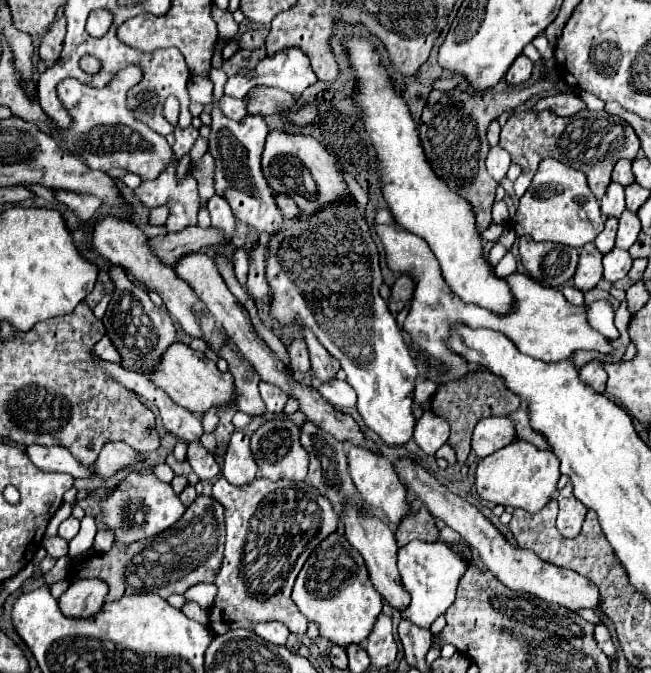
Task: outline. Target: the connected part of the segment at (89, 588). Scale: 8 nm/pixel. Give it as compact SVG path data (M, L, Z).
M82 578L68 586L68 590L58 598L60 610L70 618L94 616L108 594L108 584L96 578Z

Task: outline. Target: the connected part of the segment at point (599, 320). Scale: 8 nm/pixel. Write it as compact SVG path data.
M596 300L592 304L586 306L586 318L590 320L588 324L598 330L600 334L604 334L606 338L617 339L620 333L614 326L614 308L608 300Z

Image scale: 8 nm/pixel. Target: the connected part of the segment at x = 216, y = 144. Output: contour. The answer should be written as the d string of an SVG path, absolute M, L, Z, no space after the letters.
M190 80L190 100L200 104L213 105L211 112L212 132L210 132L210 154L216 158L216 164L226 162L228 166L216 166L216 194L226 198L234 210L234 216L242 220L248 226L254 226L258 230L264 230L268 234L274 234L284 226L284 218L280 210L276 208L274 194L270 186L264 182L264 176L260 174L260 154L264 148L264 138L268 134L268 126L264 122L264 116L246 116L242 120L230 120L221 115L218 102L213 96L213 83L206 80Z

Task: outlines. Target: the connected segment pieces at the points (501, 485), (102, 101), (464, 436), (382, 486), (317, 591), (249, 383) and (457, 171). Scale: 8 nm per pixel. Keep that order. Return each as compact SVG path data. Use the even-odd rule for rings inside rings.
M516 440L478 462L476 490L478 496L486 502L538 512L558 492L558 478L560 478L558 468L560 460L556 458L554 452L540 450L524 440Z
M126 66L104 90L88 88L74 78L60 82L58 96L74 118L72 130L58 132L56 140L60 142L60 146L68 148L72 154L82 156L90 168L102 172L110 172L112 168L126 168L138 174L142 180L158 178L172 164L174 152L164 136L156 134L142 122L132 118L132 114L128 114L124 98L134 82L140 82L140 78L142 74L138 66Z
M478 370L462 382L438 386L436 394L432 396L430 408L434 410L434 414L442 416L450 424L448 444L456 450L458 462L464 464L468 454L470 454L470 438L472 438L474 426L486 416L510 416L510 414L514 414L520 408L520 396L514 394L512 390L508 390L500 376L490 374L488 370Z
M352 446L348 450L348 462L350 462L350 476L356 484L362 500L366 502L366 506L370 510L376 510L376 508L382 510L386 522L390 526L398 526L398 522L410 512L408 510L410 504L408 504L408 492L406 492L404 484L398 480L392 462L380 454L374 454L374 452L358 448L358 446Z
M340 532L324 538L324 542L320 542L320 546L316 546L316 550L310 554L296 578L292 600L308 620L318 622L320 636L338 646L348 646L352 642L360 644L366 640L376 616L382 612L382 598L370 584L362 556Z
M224 346L224 350L218 356L228 362L230 372L234 376L236 394L238 394L238 400L236 400L238 410L242 410L250 416L260 416L264 412L264 402L258 392L260 376L256 376L254 368L248 362L244 362L240 358L240 354L236 350L232 350L230 346Z
M534 88L512 90L504 94L484 94L484 98L476 98L460 90L448 90L448 92L432 90L428 104L424 106L418 130L426 160L436 172L436 176L448 184L448 188L452 188L470 202L476 216L476 230L480 234L492 224L492 204L498 186L488 176L484 166L488 154L488 140L486 140L488 124L508 108L520 106L524 100L530 98L530 94L534 94Z

